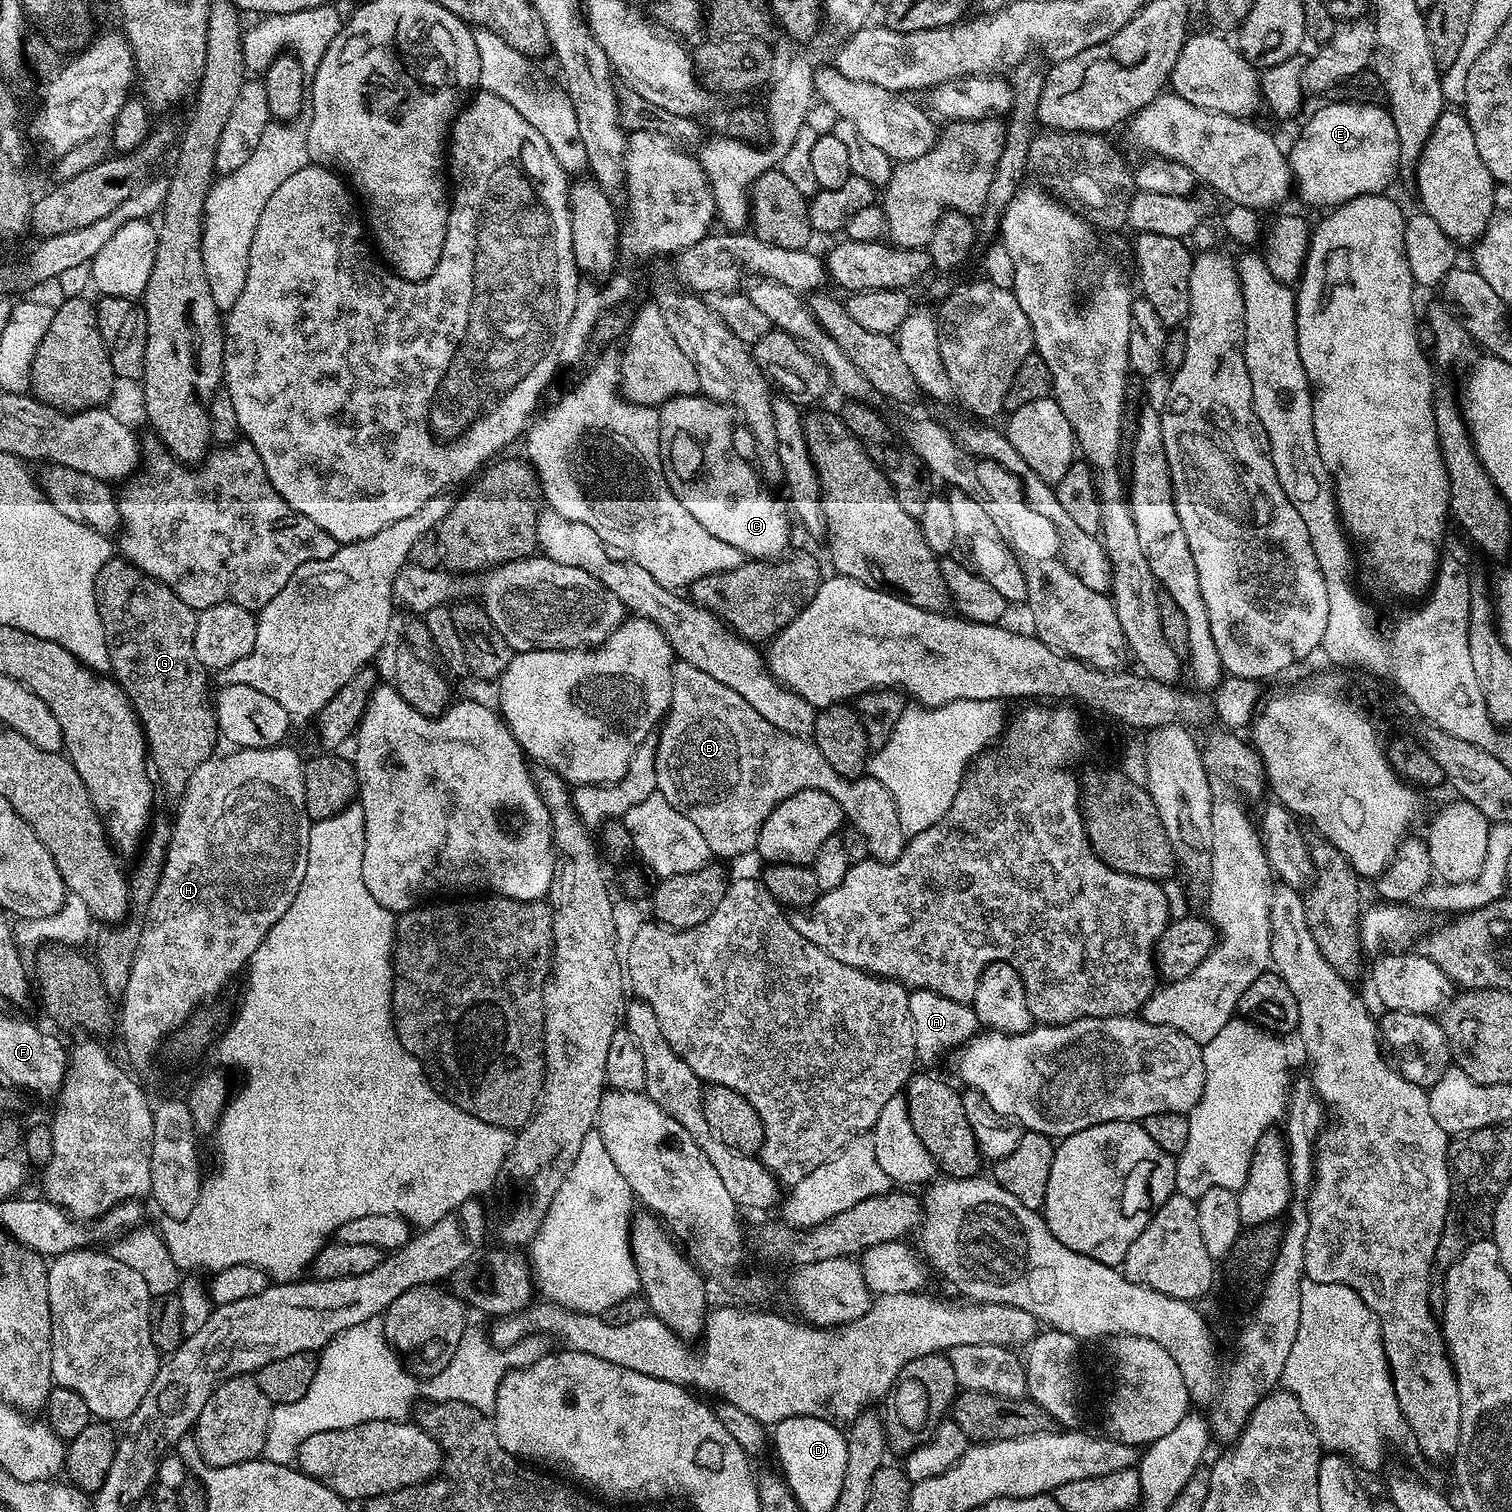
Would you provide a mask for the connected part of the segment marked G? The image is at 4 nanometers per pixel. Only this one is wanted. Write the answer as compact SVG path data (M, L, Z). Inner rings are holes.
M123 558L108 560L102 570L98 570L94 582L94 598L98 606L98 618L102 618L102 630L106 634L108 668L116 683L128 695L136 715L140 717L146 751L159 791L161 788L166 795L179 798L190 782L190 774L194 774L200 763L213 755L212 747L218 741L216 714L210 703L210 692L208 696L209 673L198 662L192 645L197 609L186 606L186 602L182 602L174 590L152 576L147 576Z

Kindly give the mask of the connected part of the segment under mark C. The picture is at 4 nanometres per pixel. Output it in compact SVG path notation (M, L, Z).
M697 394L676 396L659 405L658 411L664 477L678 502L682 502L682 506L686 506L691 516L701 526L706 526L714 538L730 542L730 546L744 553L745 557L765 562L783 557L788 535L792 532L788 525L789 505L783 499L780 501L771 496L757 469L736 453L732 445L733 409L719 400Z

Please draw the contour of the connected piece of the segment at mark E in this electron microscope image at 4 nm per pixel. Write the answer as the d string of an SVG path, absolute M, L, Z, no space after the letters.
M1327 102L1308 121L1304 124L1304 129L1300 132L1300 137L1292 144L1292 152L1287 153L1288 165L1292 167L1292 179L1294 181L1295 191L1300 191L1300 196L1312 208L1324 208L1331 210L1339 208L1345 200L1353 200L1359 196L1379 196L1389 191L1388 187L1392 182L1396 182L1400 170L1400 147L1398 146L1398 130L1394 130L1394 118L1387 107L1378 104L1349 104L1347 102Z

